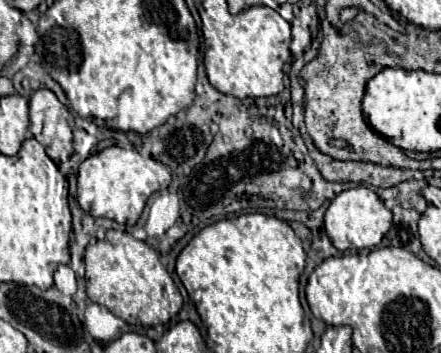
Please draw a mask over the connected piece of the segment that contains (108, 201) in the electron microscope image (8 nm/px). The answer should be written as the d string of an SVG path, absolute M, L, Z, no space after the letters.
M109 146L105 150L89 156L79 166L77 202L91 216L103 216L103 218L115 220L119 224L133 226L141 216L147 198L153 192L165 190L169 186L169 182L171 182L169 166L165 166L153 158L143 158L137 150Z

